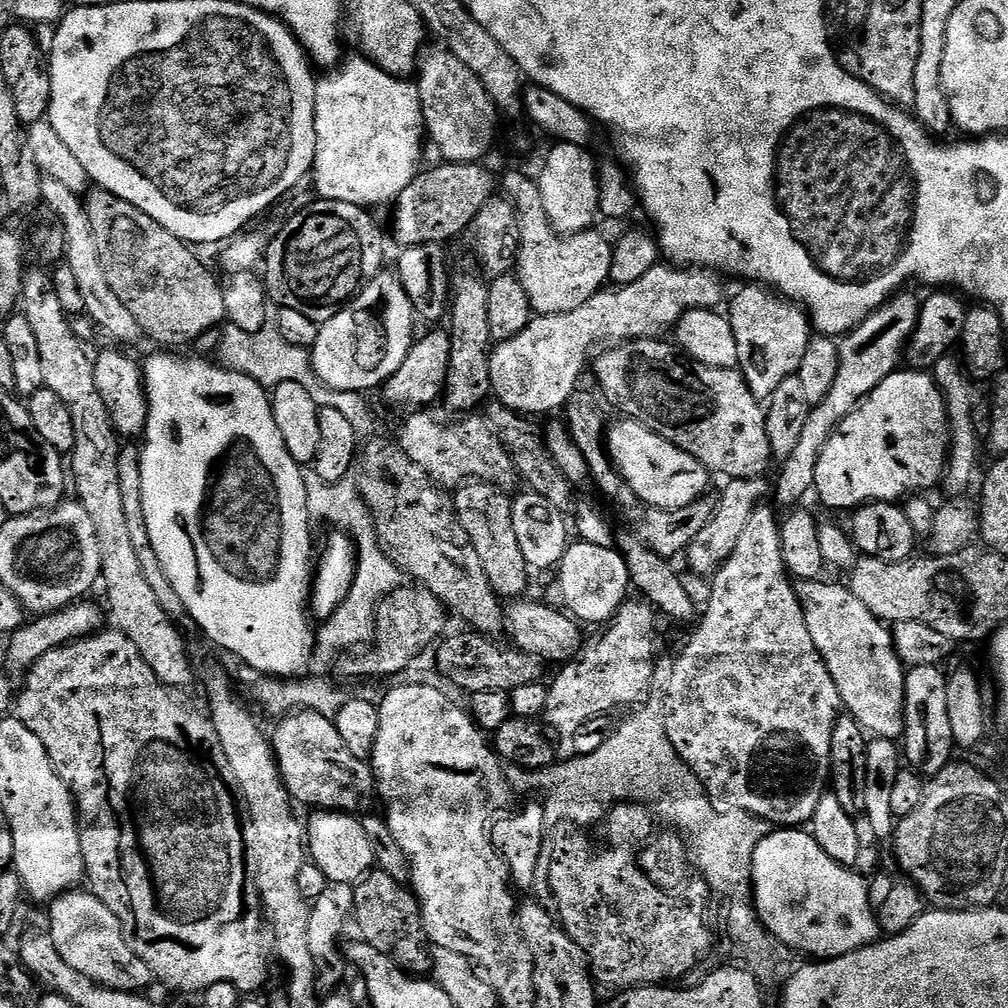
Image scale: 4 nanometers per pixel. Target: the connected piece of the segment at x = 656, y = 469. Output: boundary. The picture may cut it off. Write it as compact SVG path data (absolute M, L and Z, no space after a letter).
M620 418L606 432L607 450L622 478L630 486L637 501L648 503L656 510L685 508L705 495L710 473L698 458L671 444L639 420Z

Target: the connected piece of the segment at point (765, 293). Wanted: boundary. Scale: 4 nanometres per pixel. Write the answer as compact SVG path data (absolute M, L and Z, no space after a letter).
M748 282L732 296L732 305L726 309L730 326L734 330L734 342L738 342L738 370L744 375L748 389L762 402L767 401L786 382L786 378L797 375L806 355L806 346L814 329L810 316L799 303L793 302L779 292L759 283Z

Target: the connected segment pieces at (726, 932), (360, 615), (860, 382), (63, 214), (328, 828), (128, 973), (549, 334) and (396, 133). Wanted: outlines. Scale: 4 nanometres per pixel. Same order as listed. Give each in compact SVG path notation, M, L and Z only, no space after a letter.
M641 707L639 710L641 712L636 712L633 714L629 720L624 720L620 725L617 726L616 732L612 732L600 745L597 746L593 752L588 752L585 756L576 756L573 760L568 760L563 764L563 762L557 762L552 765L551 768L542 768L538 772L529 772L527 770L516 770L513 771L510 776L511 783L515 785L517 789L520 788L524 792L540 792L539 799L542 801L545 813L553 821L556 822L567 822L570 824L579 824L581 826L589 826L588 824L599 825L601 821L607 817L608 813L612 811L613 807L618 804L623 804L625 802L635 802L638 804L643 804L645 806L653 806L656 804L655 811L657 815L672 827L677 828L682 835L688 839L688 852L692 855L692 860L696 863L696 868L698 871L699 879L701 879L708 888L708 898L701 907L701 923L705 931L707 931L710 936L710 942L712 943L711 950L709 952L709 957L711 959L718 958L720 962L730 962L733 956L738 959L735 961L741 962L741 965L748 969L751 974L756 977L756 979L761 984L761 987L770 988L773 984L778 971L784 972L783 974L788 974L793 971L794 963L792 964L792 959L794 959L794 953L792 949L784 947L775 936L769 934L768 929L760 921L760 916L757 914L755 907L752 903L754 900L754 889L752 887L752 863L754 862L754 851L758 850L758 846L762 843L766 837L768 837L770 831L770 825L767 820L758 818L757 816L750 816L746 812L739 810L721 810L716 808L710 802L708 797L708 792L702 786L702 782L695 774L690 770L690 766L686 766L686 762L682 762L682 758L674 750L674 746L670 746L670 738L666 738L666 730L664 729L664 713L659 707L656 708L644 708Z
M312 466L302 470L303 485L306 488L306 502L309 517L326 519L339 531L347 532L356 546L356 572L354 582L343 603L334 614L325 619L315 631L312 645L312 659L315 665L332 663L344 650L361 647L375 637L376 608L382 599L398 586L399 568L381 546L373 514L361 498L359 481L349 474L332 483L323 480Z
M901 290L889 296L880 308L869 312L861 324L856 325L839 341L840 357L838 358L838 374L830 385L830 391L822 402L812 405L812 413L806 418L806 427L802 430L800 441L790 458L779 465L780 477L774 480L774 496L784 504L792 504L811 493L816 487L816 471L818 458L836 432L836 427L851 412L860 407L861 402L885 380L892 372L901 367L902 357L906 352L908 339L912 337L914 326L920 317L921 301L909 290Z
M45 178L40 191L43 203L60 219L64 237L63 255L66 266L74 270L74 278L78 281L78 290L82 290L84 299L83 311L97 329L109 332L116 340L141 339L140 323L130 314L130 310L122 304L122 298L110 290L110 282L106 282L106 270L102 270L102 258L98 258L98 246L94 243L94 234L90 230L90 218L86 218L84 200L72 192L63 182Z
M316 810L311 815L306 820L306 852L311 863L316 864L322 874L326 874L329 885L352 886L373 871L376 863L374 850L370 850L366 830L355 815L331 810Z
M69 890L47 905L48 925L54 946L78 974L90 978L104 988L119 992L139 993L148 983L153 983L151 970L130 950L118 918L91 891Z
M657 262L642 278L629 284L605 287L576 310L549 316L533 315L526 330L493 347L491 395L504 407L521 414L560 412L577 391L576 383L584 367L587 364L589 367L595 344L652 338L663 333L660 332L663 328L671 329L692 308L715 309L724 296L719 278L711 268Z
M357 54L353 60L346 60L333 67L329 76L321 75L316 82L316 153L310 173L310 180L316 183L315 195L322 200L361 206L372 206L368 204L378 204L382 200L395 201L422 168L420 147L426 144L426 129L419 87L404 76L390 74L363 55Z

